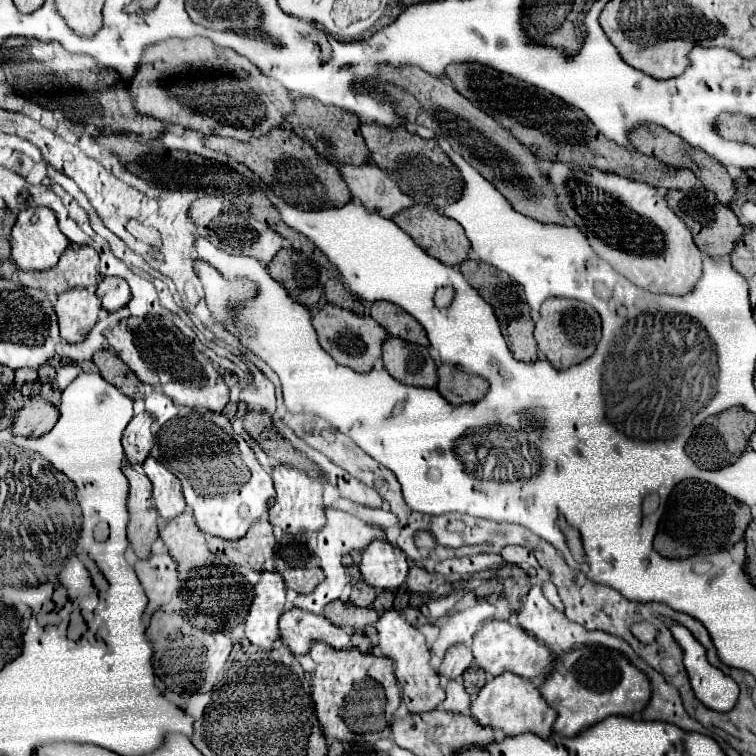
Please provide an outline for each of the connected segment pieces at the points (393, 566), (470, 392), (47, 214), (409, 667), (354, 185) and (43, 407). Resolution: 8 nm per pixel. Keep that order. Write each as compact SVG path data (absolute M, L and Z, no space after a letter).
M372 541L364 549L358 567L362 579L380 591L398 589L410 569L406 555L388 541Z
M440 365L438 367L438 387L440 395L452 405L476 403L484 399L490 385L478 375L466 375L460 367Z
M34 207L24 209L16 217L16 225L12 229L12 259L20 269L28 271L46 271L52 269L58 263L58 257L64 253L64 249L70 245L66 235L58 229L58 221L54 213L46 207Z
M398 611L384 613L384 617L376 623L376 629L378 629L378 637L380 637L378 649L384 657L394 661L394 675L402 689L402 701L406 703L408 711L424 713L424 711L438 709L438 705L444 701L446 693L440 687L440 677L434 673L434 669L430 665L430 651L426 647L424 635L416 627L406 623L406 619Z
M374 163L360 167L340 167L344 181L350 187L352 197L360 199L368 211L374 211L386 219L392 219L400 211L412 207L416 201L400 191L400 187Z
M42 397L28 399L16 415L12 433L22 437L42 437L52 431L52 427L58 423L58 417L60 411L52 403L44 401Z

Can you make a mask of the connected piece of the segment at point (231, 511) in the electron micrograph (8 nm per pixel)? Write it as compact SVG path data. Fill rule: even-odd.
M240 443L236 449L238 449L236 453L240 453L240 461L244 461L244 465L248 465L248 481L244 481L244 485L240 485L240 489L234 489L236 493L216 493L216 497L204 497L204 493L192 493L192 489L188 489L188 497L186 497L186 503L192 505L192 513L194 513L198 527L204 533L222 537L222 539L244 537L246 531L252 527L252 523L256 523L262 517L262 513L268 511L268 505L274 499L272 477L262 469L262 465L258 463L250 445Z

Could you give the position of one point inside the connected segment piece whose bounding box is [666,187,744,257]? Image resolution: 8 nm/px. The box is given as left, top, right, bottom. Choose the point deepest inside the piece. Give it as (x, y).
(715, 228)

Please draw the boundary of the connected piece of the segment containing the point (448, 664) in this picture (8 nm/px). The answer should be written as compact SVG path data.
M452 645L446 651L446 657L442 661L440 667L440 675L444 675L446 679L458 679L472 663L472 653L466 645Z

